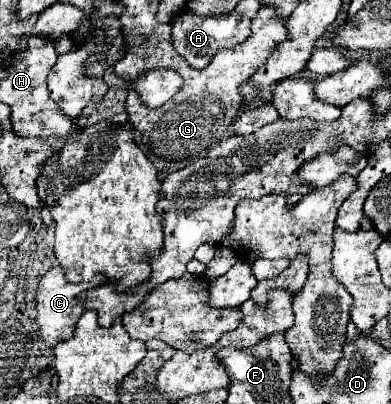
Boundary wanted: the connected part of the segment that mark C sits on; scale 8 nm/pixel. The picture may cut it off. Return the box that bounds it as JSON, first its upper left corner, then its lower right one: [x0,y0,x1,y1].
[36,267,106,347]

